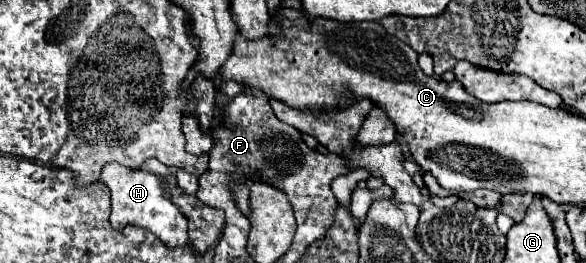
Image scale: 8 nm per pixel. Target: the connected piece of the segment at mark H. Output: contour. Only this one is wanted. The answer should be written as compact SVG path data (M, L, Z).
M108 163L104 165L100 181L110 189L110 223L114 229L124 229L126 225L140 225L156 233L168 247L188 243L188 221L182 211L172 205L168 197L164 197L160 179L154 173L148 173L144 169L128 169L120 163Z

